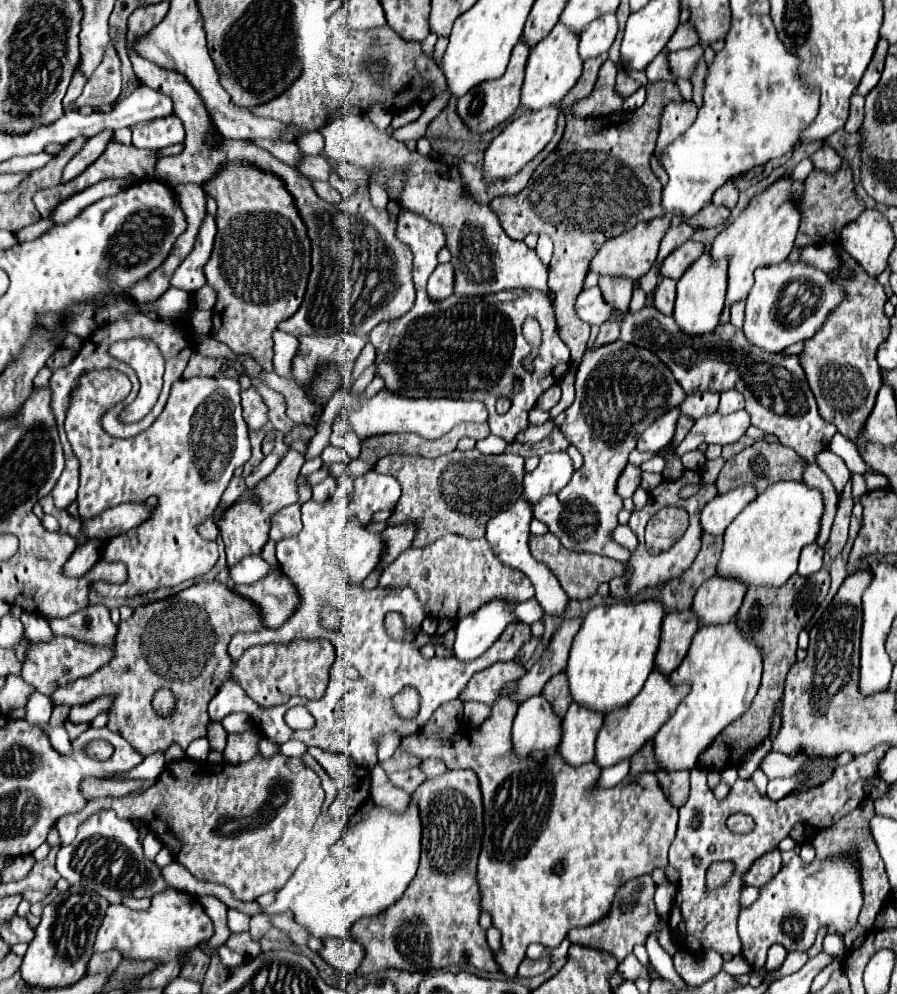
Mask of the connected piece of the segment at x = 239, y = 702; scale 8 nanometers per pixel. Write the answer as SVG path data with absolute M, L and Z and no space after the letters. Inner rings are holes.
M369 471L361 477L357 477L357 489L353 489L353 495L349 499L340 499L339 504L333 503L333 501L323 501L323 503L315 503L315 501L307 501L301 505L301 521L303 521L303 529L297 537L293 539L283 539L277 543L277 561L280 565L281 571L297 586L299 591L299 597L301 597L301 603L299 603L299 609L295 611L295 615L291 615L291 619L287 619L287 623L283 623L279 629L259 629L255 633L237 633L233 635L231 643L229 643L229 655L235 655L235 657L241 657L241 653L251 647L251 645L261 645L261 643L289 643L293 639L301 639L301 637L309 637L309 639L327 639L333 643L335 647L335 663L331 665L331 679L329 679L329 689L327 693L319 699L319 701L307 701L307 699L291 699L291 705L279 705L279 707L271 707L271 709L265 709L265 707L259 707L253 699L249 699L245 695L245 691L235 683L235 681L225 681L217 695L211 699L209 703L209 717L213 721L221 721L223 717L231 715L231 713L247 713L255 723L259 723L259 729L263 731L265 737L273 739L275 743L285 743L289 739L297 739L297 741L303 741L307 747L319 747L323 751L333 751L333 753L343 753L351 759L355 759L361 767L367 767L367 769L373 769L377 765L377 755L375 755L375 739L379 735L385 735L391 732L401 733L401 735L411 735L411 733L419 733L425 725L425 721L429 721L429 717L433 715L433 711L445 703L445 701L451 701L451 699L457 699L459 693L465 689L467 681L481 669L487 669L491 663L497 663L497 661L511 661L515 657L515 653L519 651L519 647L529 641L529 625L525 623L513 623L505 629L505 633L497 639L497 643L487 651L483 653L483 657L479 659L473 659L471 663L463 663L463 661L457 661L457 659L439 659L439 657L433 657L433 659L425 659L421 653L419 653L419 647L415 645L415 637L419 633L419 627L423 623L423 619L427 617L427 613L423 611L423 605L419 603L415 591L411 591L409 587L391 587L391 589L365 589L363 585L353 585L347 575L343 571L343 565L335 562L334 557L336 555L330 555L331 549L335 551L335 545L333 541L339 541L339 525L345 525L349 523L345 517L353 517L359 521L359 525L365 529L371 519L373 519L373 513L375 511L381 511L381 509L389 509L389 507L395 507L397 501L401 497L401 487L397 483L397 479L393 479L391 475L379 475L375 471ZM321 601L327 601L335 611L337 615L341 615L341 623L339 629L325 629L321 627L321 617L319 617L319 609L321 609ZM387 613L399 613L403 617L403 623L405 623L405 637L395 641L387 635L385 631L385 625L383 625L383 619ZM349 667L355 669L357 675L351 675L349 673ZM405 687L413 687L417 689L419 697L421 697L421 707L419 707L419 713L417 717L413 717L411 721L405 721L401 719L395 709L393 709L393 697L403 691ZM293 705L305 705L309 709L309 713L315 717L315 727L309 729L309 731L293 731L287 727L285 723L285 711L291 709Z

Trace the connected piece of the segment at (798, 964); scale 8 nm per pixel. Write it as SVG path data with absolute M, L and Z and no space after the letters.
M791 951L791 953L787 953L787 959L785 959L783 967L775 973L775 977L783 977L783 975L791 975L791 973L799 971L803 967L803 963L807 963L807 959L809 957L803 951Z

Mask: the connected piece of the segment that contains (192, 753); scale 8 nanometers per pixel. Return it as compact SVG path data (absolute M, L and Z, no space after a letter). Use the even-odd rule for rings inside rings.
M199 737L195 739L189 747L187 747L187 757L189 759L195 759L195 761L207 761L207 755L209 755L209 741L205 737Z

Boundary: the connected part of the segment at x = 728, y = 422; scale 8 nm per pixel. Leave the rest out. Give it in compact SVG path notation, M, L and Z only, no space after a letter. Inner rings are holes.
M737 411L731 415L707 415L695 421L693 429L687 433L687 437L677 445L677 455L683 455L687 451L697 449L701 443L719 443L729 445L735 443L751 425L751 419L747 411Z

